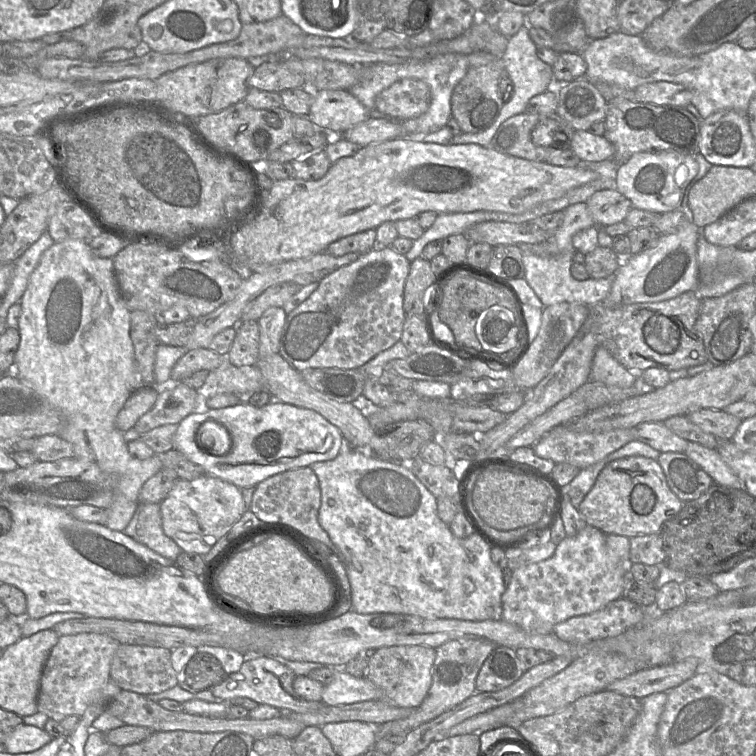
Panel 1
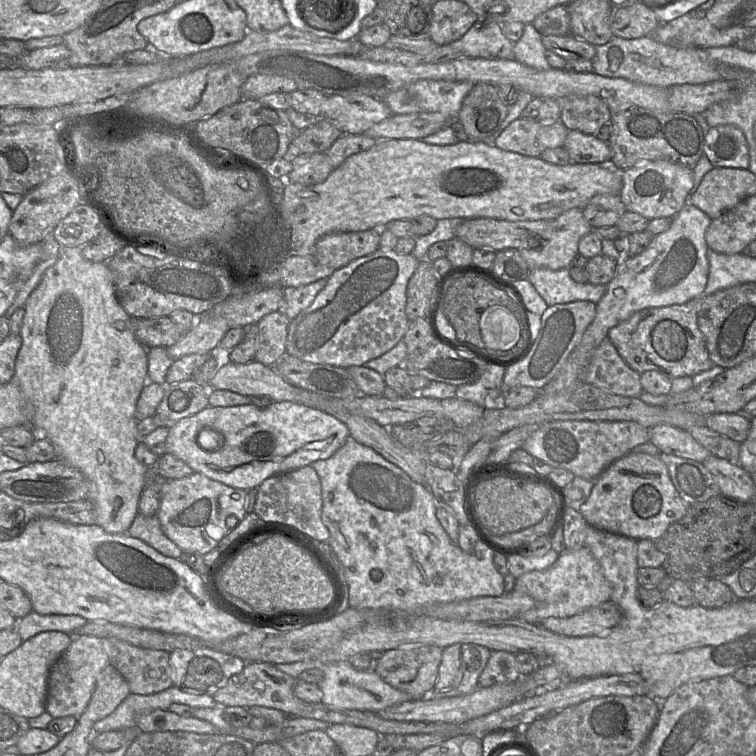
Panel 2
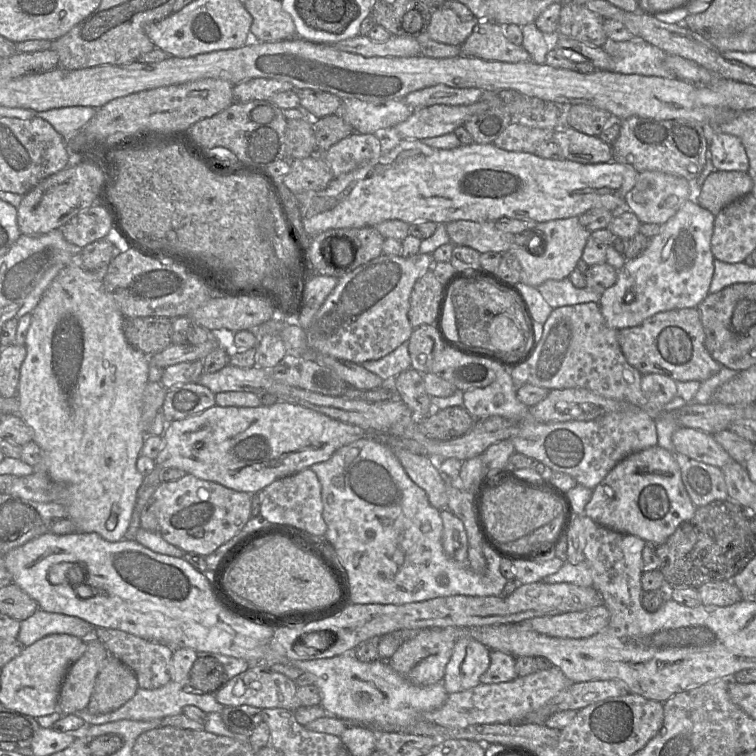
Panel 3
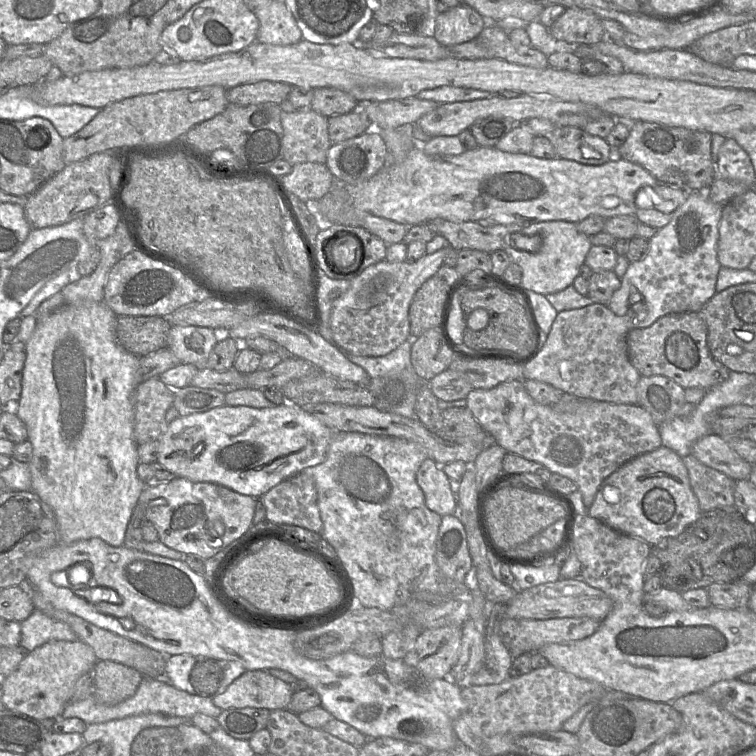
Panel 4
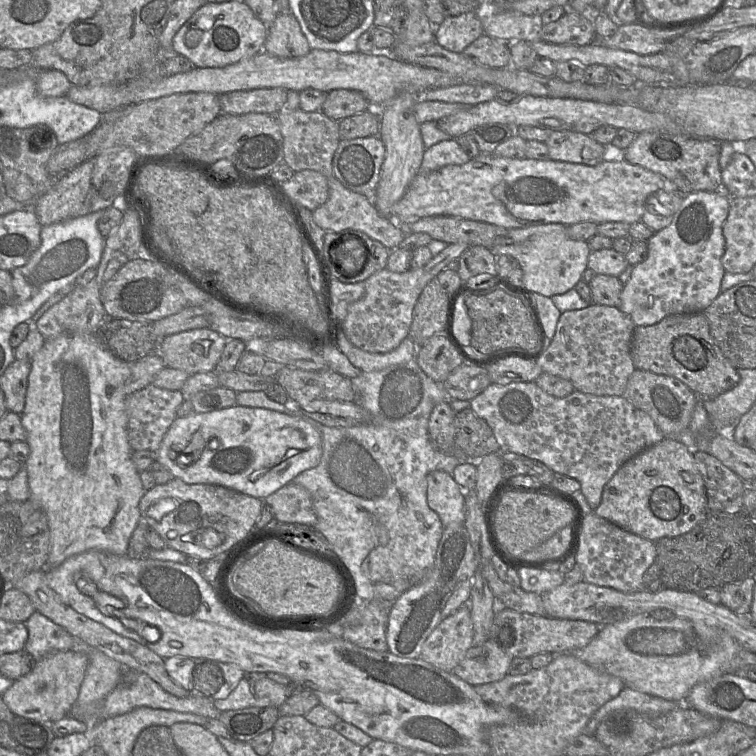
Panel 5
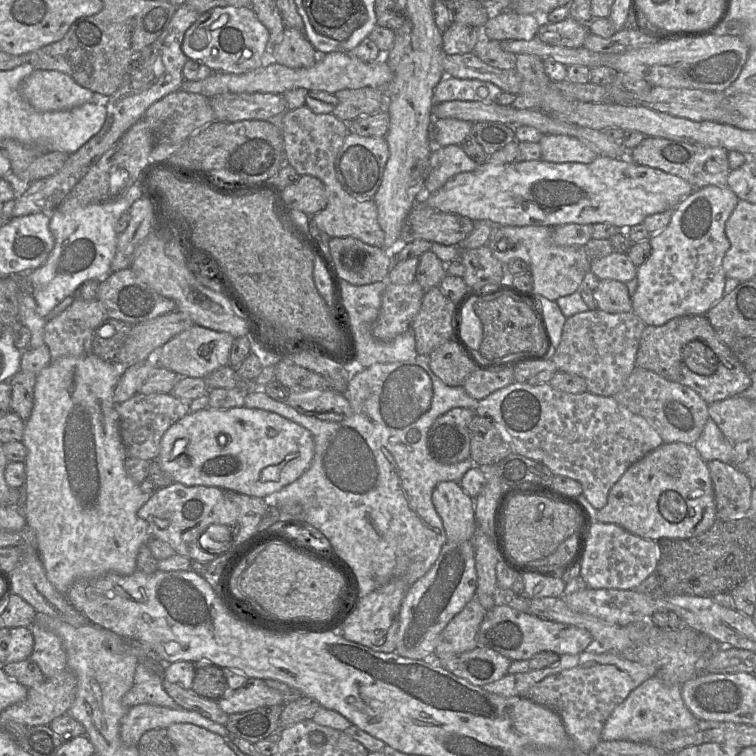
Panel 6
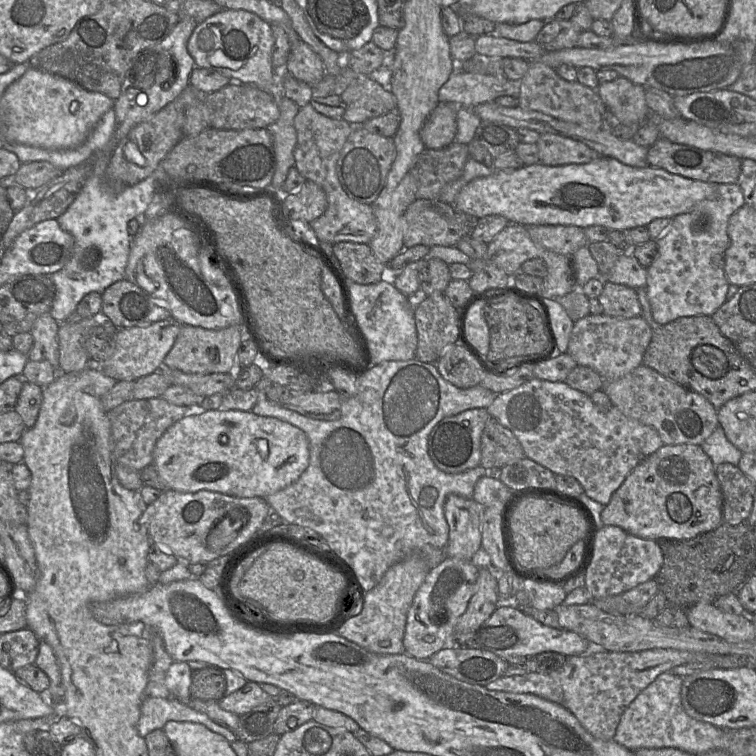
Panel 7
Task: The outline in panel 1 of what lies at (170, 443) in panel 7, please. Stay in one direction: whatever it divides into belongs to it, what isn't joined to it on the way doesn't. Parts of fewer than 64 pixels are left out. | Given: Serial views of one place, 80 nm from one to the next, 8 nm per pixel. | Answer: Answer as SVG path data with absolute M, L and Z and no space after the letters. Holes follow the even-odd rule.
M277 400L263 407L248 403L210 409L199 408L178 423L174 449L191 462L201 466L206 475L217 477L239 488L256 487L265 479L287 470L310 467L316 462L329 461L343 449L340 430L319 413ZM214 421L231 437L231 448L224 456L213 456L197 444L197 431L204 422Z

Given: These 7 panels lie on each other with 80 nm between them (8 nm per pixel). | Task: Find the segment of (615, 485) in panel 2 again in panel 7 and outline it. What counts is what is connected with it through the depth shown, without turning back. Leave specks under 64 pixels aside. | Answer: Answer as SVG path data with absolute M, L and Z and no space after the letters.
M663 444L627 475L604 506L600 520L651 540L687 540L709 532L723 523L722 492L715 465L700 445Z

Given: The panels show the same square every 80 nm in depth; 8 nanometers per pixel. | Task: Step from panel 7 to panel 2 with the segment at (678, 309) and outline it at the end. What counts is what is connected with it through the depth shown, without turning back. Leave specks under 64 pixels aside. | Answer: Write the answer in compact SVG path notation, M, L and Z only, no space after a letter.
M687 203L672 219L670 228L657 235L639 255L623 257L603 297L596 303L596 314L586 328L581 346L598 347L608 331L644 308L684 304L702 296L709 273L706 231L712 219Z

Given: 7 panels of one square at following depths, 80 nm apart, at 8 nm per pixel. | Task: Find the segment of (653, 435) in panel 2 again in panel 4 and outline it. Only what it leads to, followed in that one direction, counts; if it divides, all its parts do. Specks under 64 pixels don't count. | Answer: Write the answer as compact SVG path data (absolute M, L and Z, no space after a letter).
M710 433L698 439L691 450L691 454L701 463L725 474L734 481L748 479L752 464L742 459L731 447L728 438Z

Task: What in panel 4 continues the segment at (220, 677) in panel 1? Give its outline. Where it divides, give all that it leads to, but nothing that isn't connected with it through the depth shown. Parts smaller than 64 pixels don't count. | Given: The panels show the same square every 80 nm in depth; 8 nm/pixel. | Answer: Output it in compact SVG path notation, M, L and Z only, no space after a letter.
M197 656L196 662L189 675L189 683L192 691L202 697L214 699L224 680L222 668L218 660Z

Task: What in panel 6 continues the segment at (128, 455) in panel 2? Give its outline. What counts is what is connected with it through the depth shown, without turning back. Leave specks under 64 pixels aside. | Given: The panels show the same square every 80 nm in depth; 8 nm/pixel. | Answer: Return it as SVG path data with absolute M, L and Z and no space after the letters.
M95 354L85 356L66 356L54 359L41 372L36 375L34 386L34 403L30 417L25 421L22 443L27 448L24 461L26 470L26 503L22 512L26 518L27 525L34 531L37 550L48 580L54 588L66 597L71 585L78 579L95 578L107 573L130 575L137 570L137 554L143 545L147 545L152 537L149 532L148 523L140 518L138 510L150 498L144 494L140 484L136 483L126 472L125 461L127 459L124 444L121 439L116 404L113 401L113 390L122 374L122 369L115 363L107 362Z

